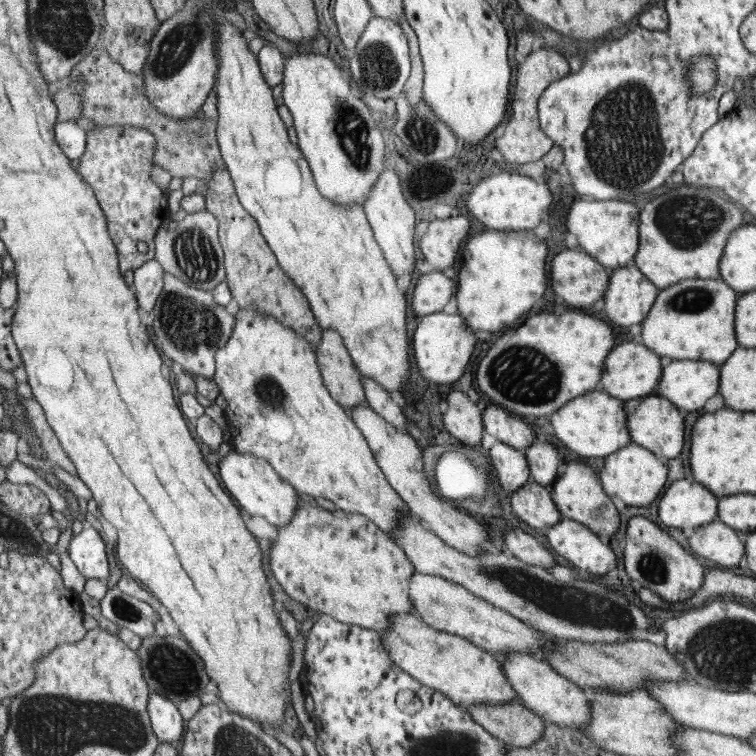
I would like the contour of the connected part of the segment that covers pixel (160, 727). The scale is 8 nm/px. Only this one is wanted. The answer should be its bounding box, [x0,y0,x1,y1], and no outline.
[147,691,184,744]

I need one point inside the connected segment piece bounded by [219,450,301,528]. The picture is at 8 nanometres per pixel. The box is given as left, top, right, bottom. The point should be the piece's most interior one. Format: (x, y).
(259, 489)

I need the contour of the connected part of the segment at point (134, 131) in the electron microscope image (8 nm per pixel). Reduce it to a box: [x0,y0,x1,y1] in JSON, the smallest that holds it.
[76,126,169,274]

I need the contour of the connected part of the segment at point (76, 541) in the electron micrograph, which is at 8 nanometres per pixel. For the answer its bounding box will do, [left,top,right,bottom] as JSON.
[68,525,109,582]

